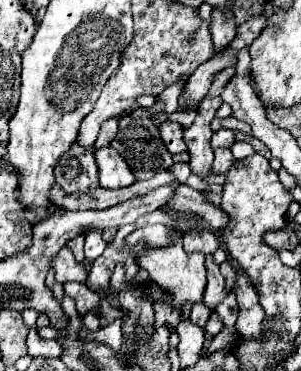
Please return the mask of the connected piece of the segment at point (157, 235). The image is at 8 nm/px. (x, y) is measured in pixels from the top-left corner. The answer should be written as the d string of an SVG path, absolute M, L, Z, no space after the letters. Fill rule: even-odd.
M155 224L155 226L145 226L145 228L137 228L135 232L131 232L127 236L127 244L133 246L137 244L139 240L143 240L145 244L151 244L151 246L169 246L171 244L171 236L169 236L169 230L163 226L163 224Z

